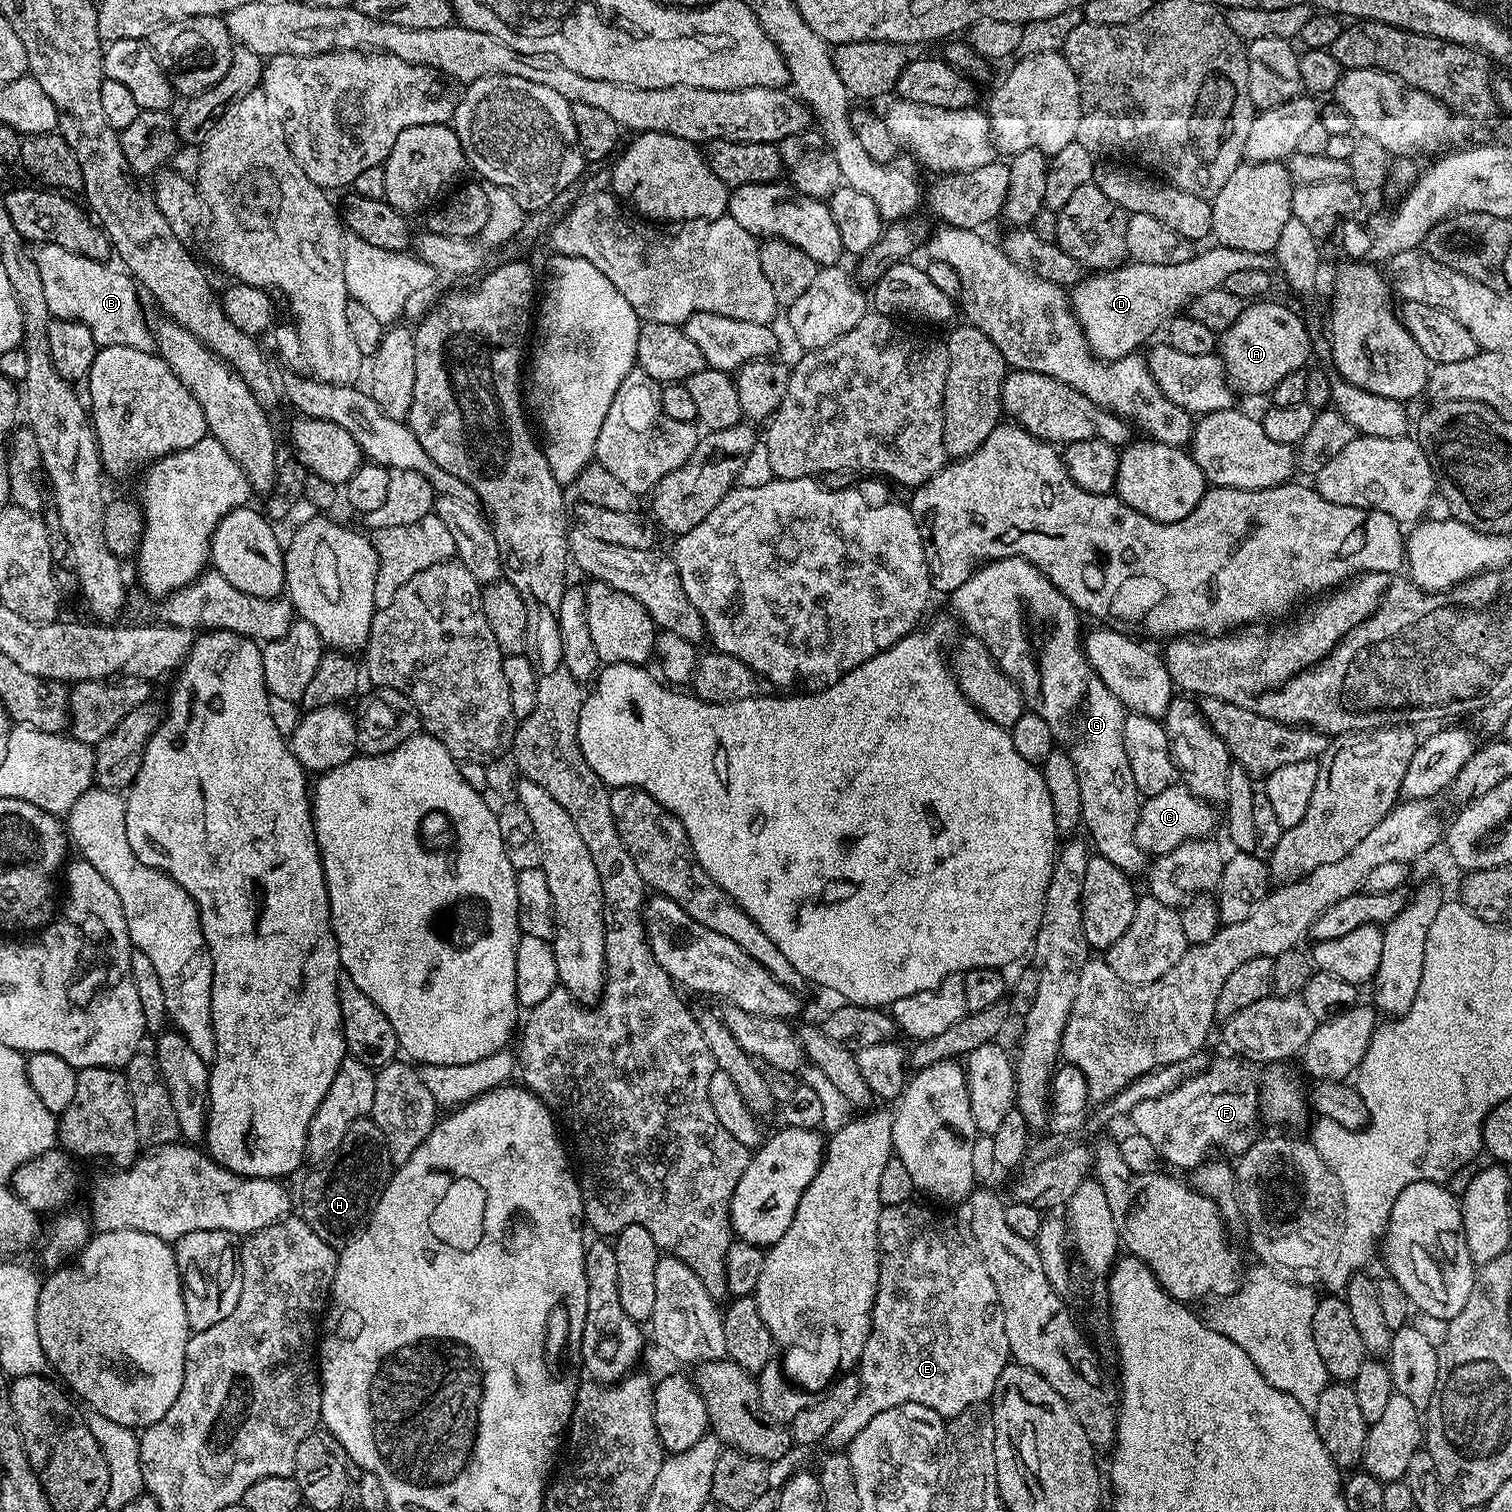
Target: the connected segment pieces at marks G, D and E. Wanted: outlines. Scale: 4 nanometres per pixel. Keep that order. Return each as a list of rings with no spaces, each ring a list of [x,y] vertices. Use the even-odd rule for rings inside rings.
[[[989,560],[983,566],[977,567],[958,590],[950,594],[952,608],[956,611],[955,619],[965,624],[967,635],[998,634],[998,628],[1004,628],[1004,622],[1016,622],[1018,628],[1024,628],[1026,632],[1034,632],[1034,636],[1042,636],[1052,644],[1056,640],[1056,666],[1052,664],[1052,670],[1056,672],[1056,682],[1048,688],[1052,688],[1046,694],[1042,694],[1042,706],[1038,704],[1033,710],[1038,718],[1046,721],[1050,726],[1050,734],[1053,741],[1063,751],[1067,752],[1070,762],[1074,762],[1078,774],[1078,790],[1082,790],[1082,824],[1088,827],[1087,839],[1091,847],[1101,856],[1105,856],[1118,870],[1129,874],[1143,873],[1146,868],[1146,854],[1136,845],[1136,823],[1140,817],[1140,805],[1142,797],[1136,783],[1134,774],[1130,774],[1130,762],[1126,758],[1122,730],[1124,729],[1124,717],[1126,709],[1124,703],[1098,678],[1098,674],[1090,666],[1088,655],[1084,652],[1082,631],[1080,632],[1081,613],[1051,582],[1026,560]]]
[[[1211,247],[1205,252],[1197,251],[1186,262],[1125,262],[1119,268],[1085,275],[1071,289],[1070,303],[1076,321],[1084,332],[1088,349],[1095,354],[1096,359],[1111,362],[1133,355],[1140,347],[1143,349],[1153,339],[1151,336],[1159,328],[1161,331],[1165,327],[1169,318],[1181,315],[1198,298],[1198,294],[1224,287],[1230,274],[1241,273],[1242,270],[1273,271],[1274,260],[1267,252],[1250,254],[1250,250]]]
[[[909,1202],[906,1204],[889,1204],[881,1207],[880,1217],[878,1218],[878,1246],[880,1247],[880,1273],[878,1274],[878,1294],[874,1298],[874,1310],[872,1311],[872,1325],[870,1326],[870,1334],[866,1338],[866,1346],[862,1350],[860,1355],[860,1362],[858,1365],[858,1375],[860,1377],[860,1389],[858,1394],[854,1398],[854,1402],[850,1402],[850,1406],[846,1406],[846,1414],[842,1414],[842,1418],[838,1418],[838,1422],[834,1422],[834,1426],[830,1426],[828,1435],[826,1437],[827,1447],[832,1450],[844,1450],[848,1445],[852,1443],[854,1438],[858,1438],[858,1433],[864,1429],[870,1422],[870,1418],[874,1418],[874,1414],[882,1414],[882,1410],[890,1410],[894,1406],[902,1406],[903,1404],[909,1404],[910,1402],[918,1402],[922,1406],[930,1406],[930,1410],[934,1410],[939,1416],[945,1418],[951,1418],[962,1414],[962,1410],[967,1408],[974,1408],[983,1405],[985,1402],[991,1401],[992,1391],[994,1390],[994,1382],[998,1382],[998,1374],[1002,1374],[1002,1370],[1010,1362],[1012,1351],[1008,1345],[1008,1339],[1006,1338],[1006,1322],[1002,1318],[1002,1306],[998,1302],[998,1290],[994,1290],[994,1281],[990,1279],[990,1274],[986,1274],[986,1266],[982,1262],[982,1258],[978,1254],[976,1245],[972,1243],[971,1235],[967,1227],[955,1224],[948,1216],[939,1216],[936,1212],[931,1212],[928,1208],[923,1208],[922,1205],[916,1204],[917,1202]]]

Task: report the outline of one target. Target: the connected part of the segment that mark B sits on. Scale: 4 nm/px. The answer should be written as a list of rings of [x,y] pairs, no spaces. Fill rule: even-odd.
[[[40,244],[37,249],[34,255],[42,278],[42,291],[46,293],[46,306],[55,319],[81,320],[90,326],[90,334],[94,334],[94,342],[100,348],[134,346],[146,352],[153,347],[150,324],[148,328],[144,308],[140,305],[141,293],[127,271],[111,268],[111,263],[102,260],[74,254],[57,244]]]

